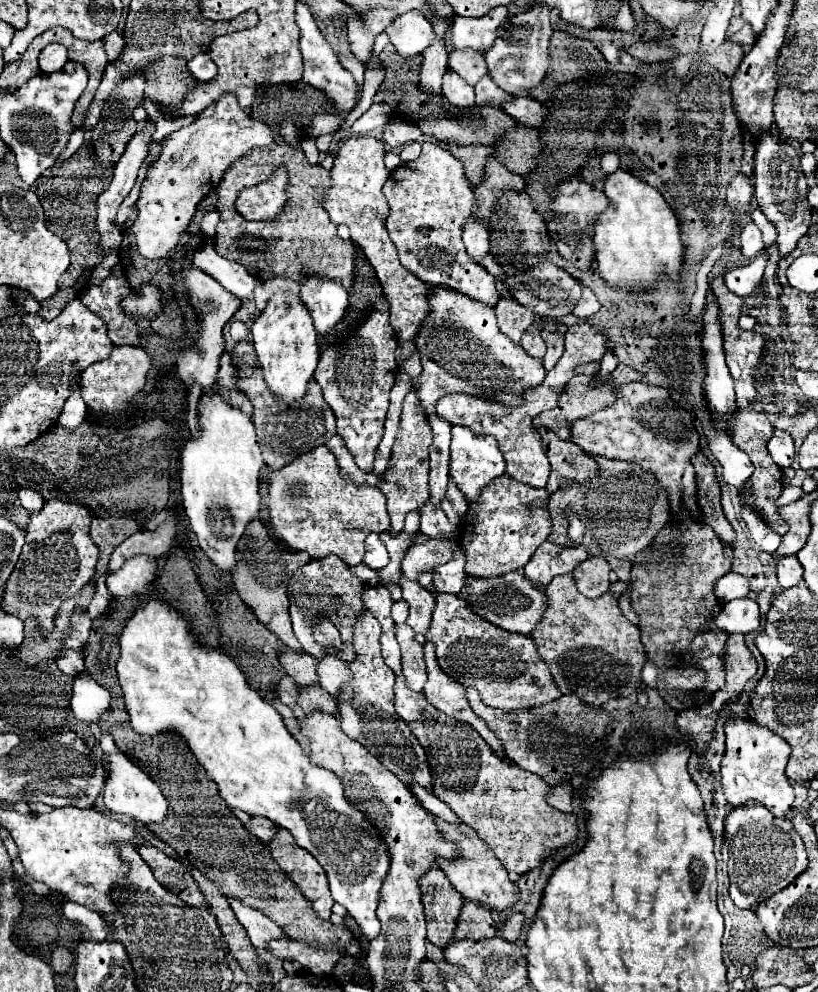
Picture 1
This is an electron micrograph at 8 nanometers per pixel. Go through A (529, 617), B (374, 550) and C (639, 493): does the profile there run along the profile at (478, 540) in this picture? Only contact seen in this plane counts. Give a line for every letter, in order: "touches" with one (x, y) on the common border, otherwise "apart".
A: touches (494, 576)
B: apart
C: touches (551, 522)

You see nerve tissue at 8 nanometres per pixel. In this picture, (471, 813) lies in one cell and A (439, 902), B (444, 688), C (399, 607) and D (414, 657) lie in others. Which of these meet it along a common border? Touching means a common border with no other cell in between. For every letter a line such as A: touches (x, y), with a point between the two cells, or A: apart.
A: apart
B: touches (470, 725)
C: touches (391, 615)
D: touches (401, 663)

